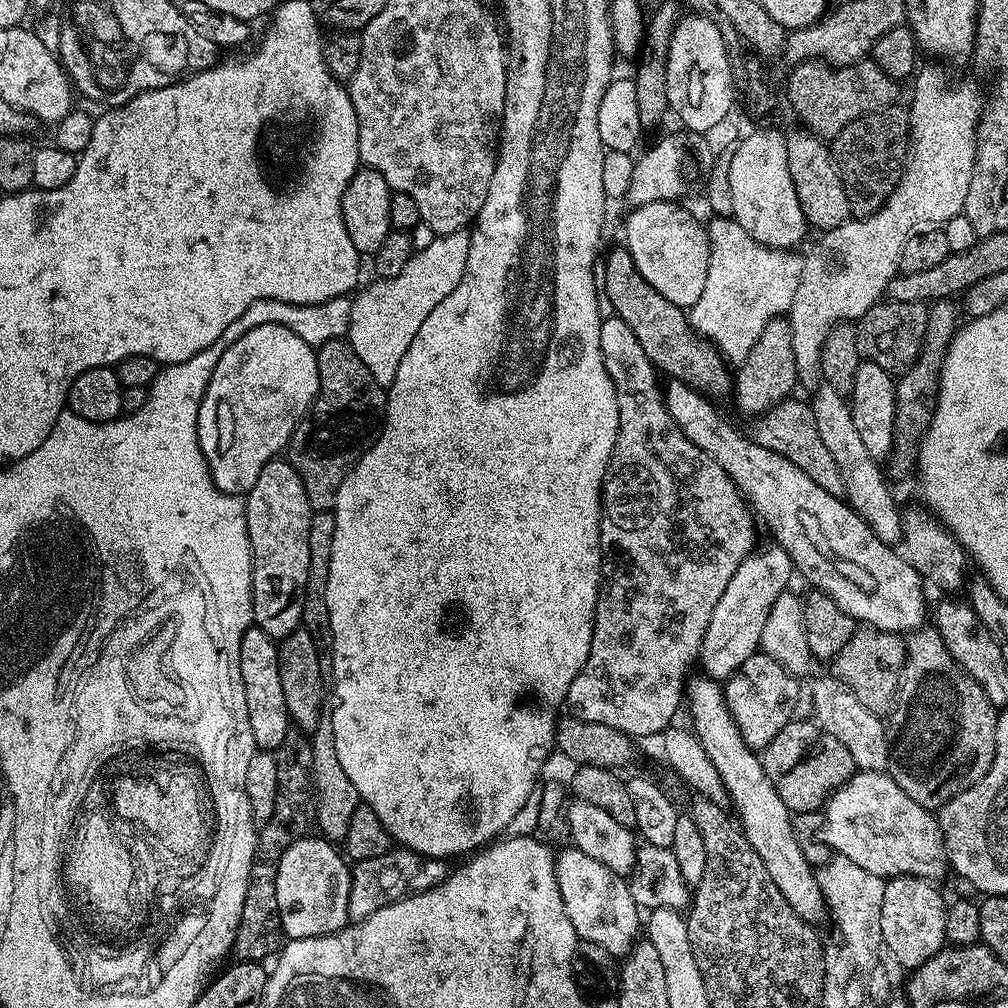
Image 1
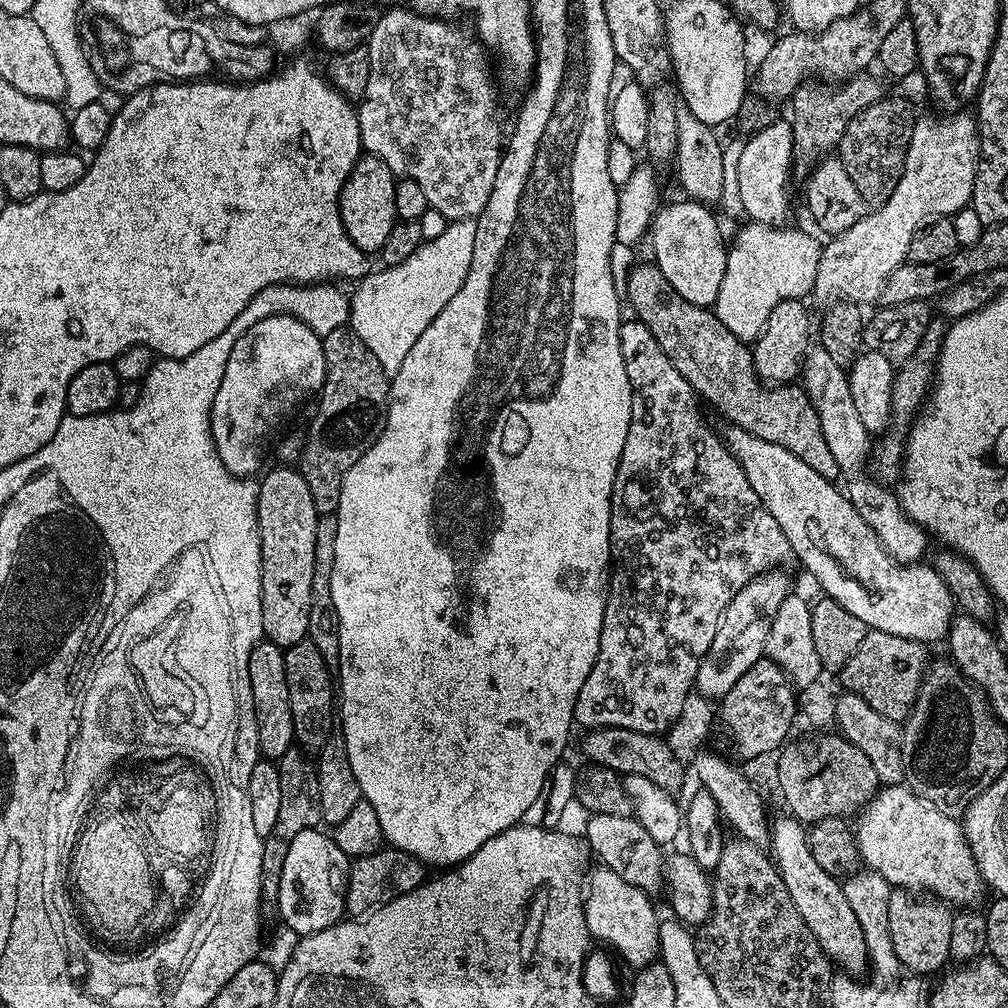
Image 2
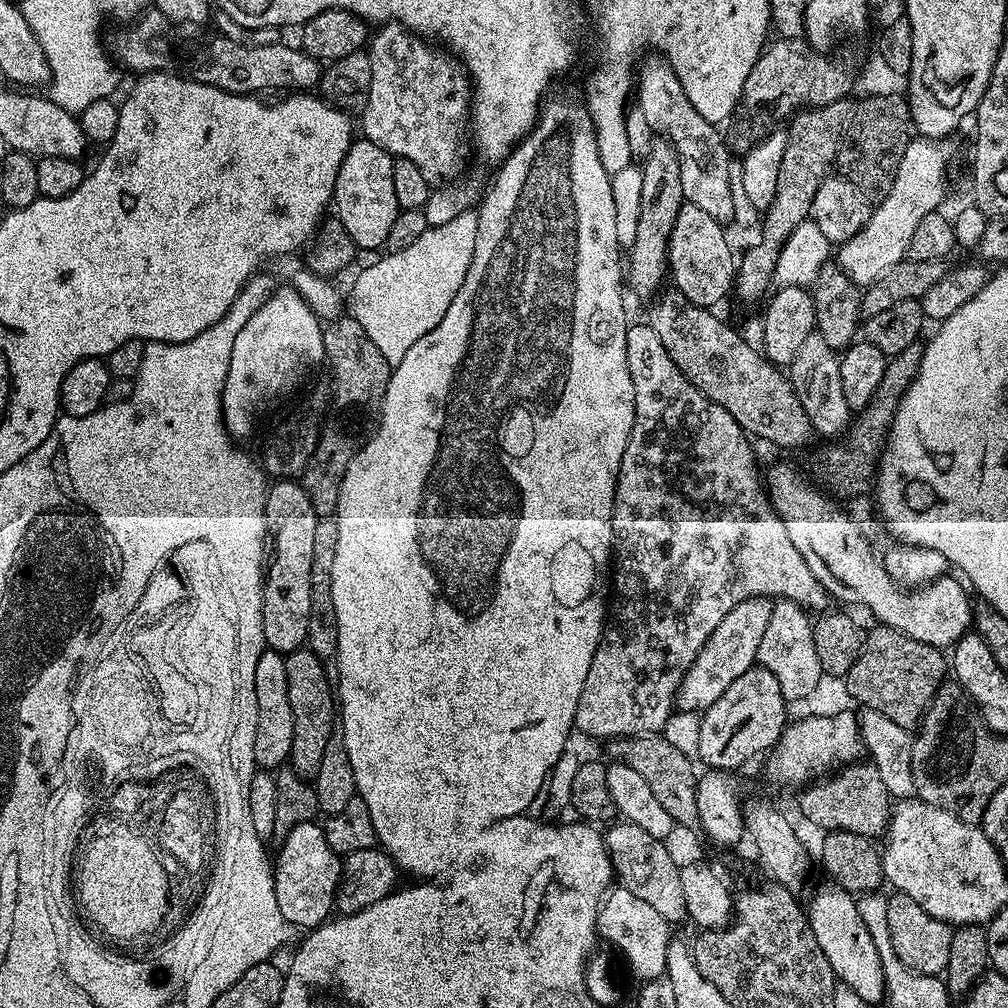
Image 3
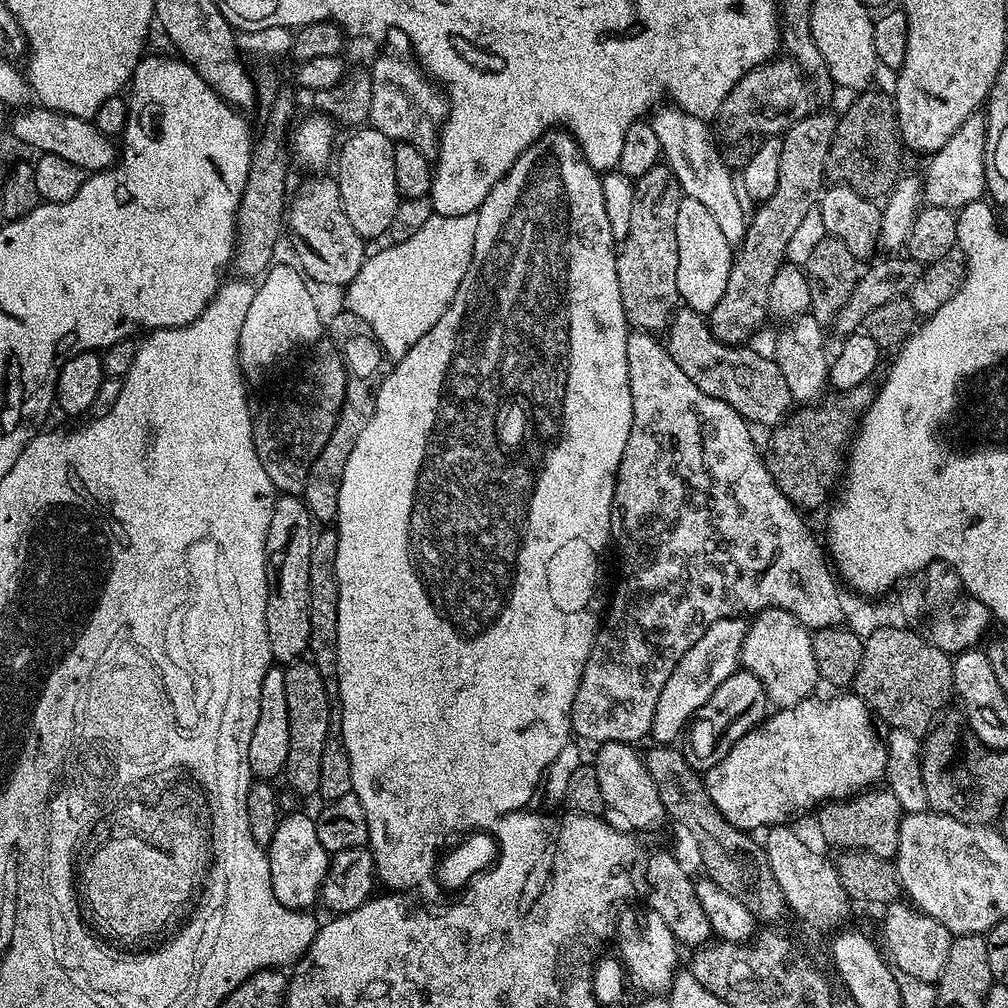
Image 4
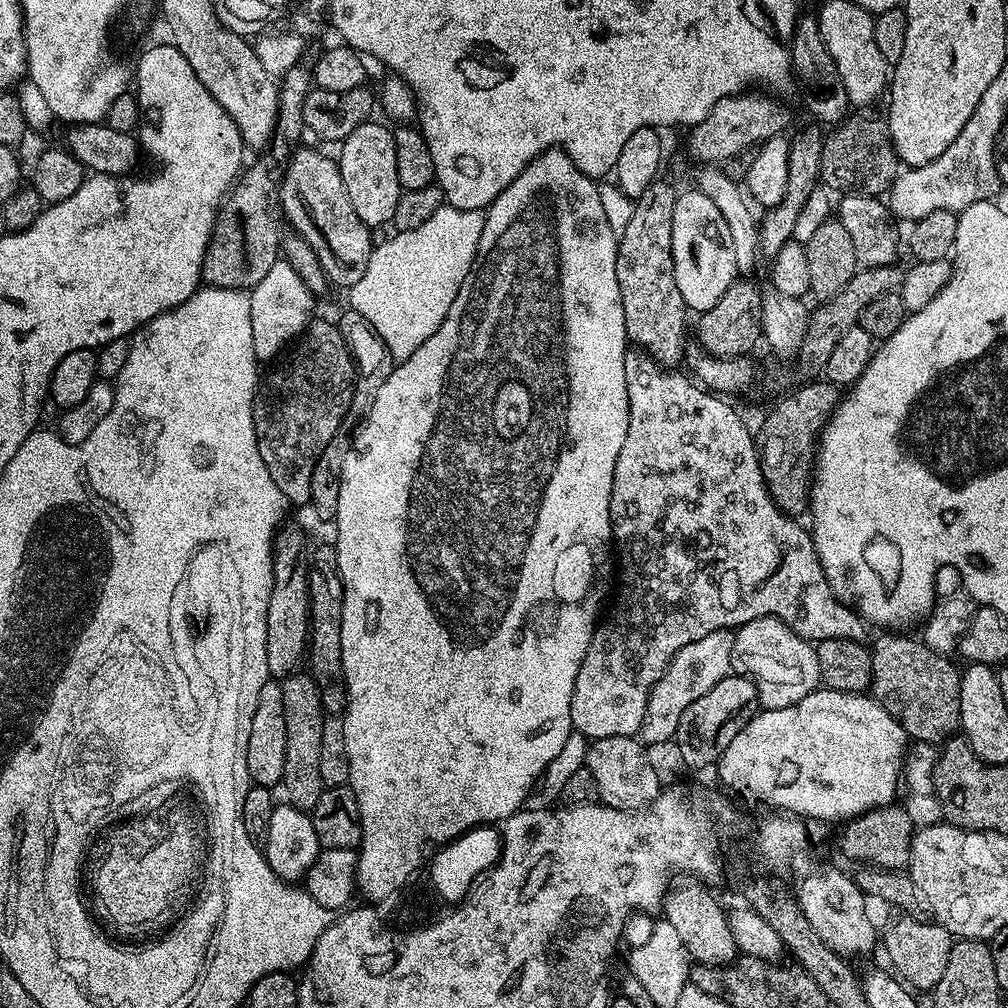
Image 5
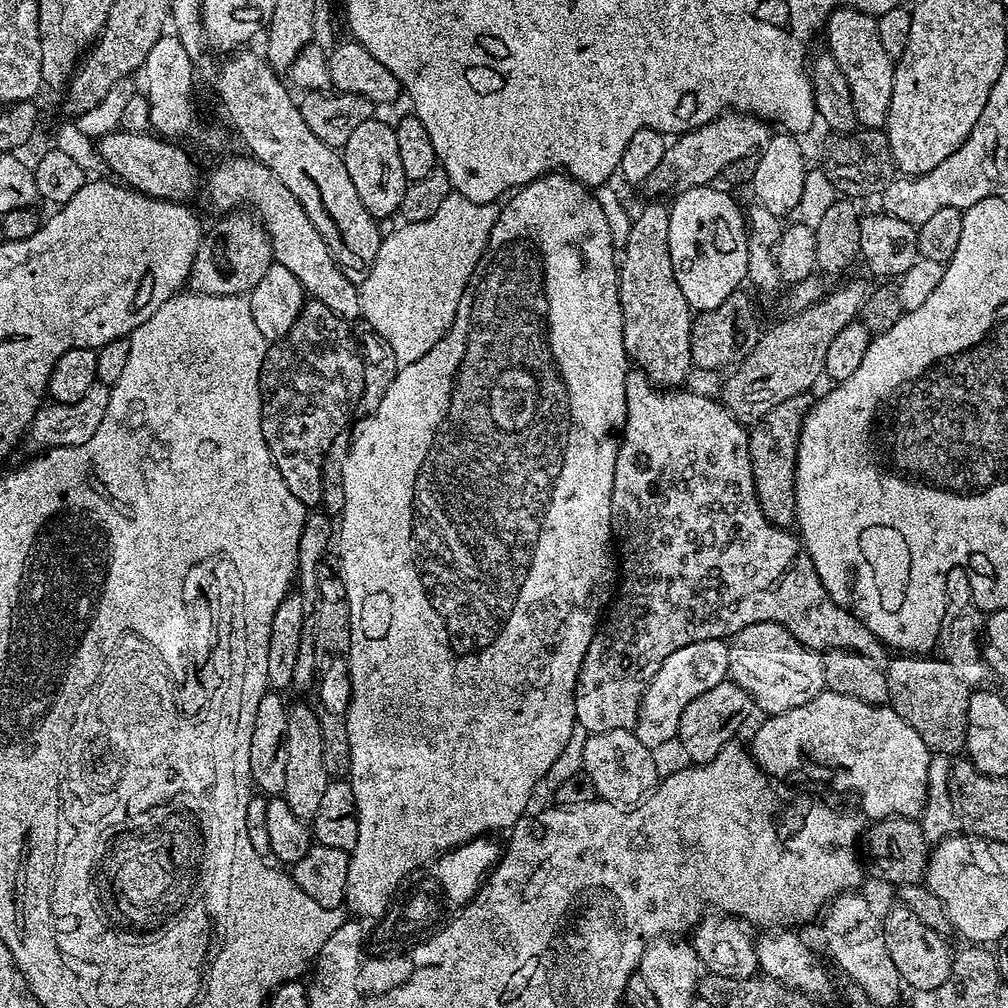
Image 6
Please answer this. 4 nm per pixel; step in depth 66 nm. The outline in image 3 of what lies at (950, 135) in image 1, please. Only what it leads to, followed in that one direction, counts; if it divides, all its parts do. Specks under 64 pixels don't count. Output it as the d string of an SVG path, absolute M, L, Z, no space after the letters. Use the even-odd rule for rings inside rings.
M909 139L900 173L894 179L894 186L890 186L890 194L873 207L866 226L858 234L854 234L854 238L839 245L840 269L857 286L867 286L881 280L896 267L898 261L905 259L910 237L914 235L918 222L922 222L926 214L941 207L944 187L948 184L948 155L951 152L951 146L944 140Z

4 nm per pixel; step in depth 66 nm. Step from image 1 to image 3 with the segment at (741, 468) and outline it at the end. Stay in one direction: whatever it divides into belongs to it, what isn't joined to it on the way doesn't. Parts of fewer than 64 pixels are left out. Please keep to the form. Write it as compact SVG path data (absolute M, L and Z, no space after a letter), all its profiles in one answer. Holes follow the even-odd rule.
M776 464L769 472L766 472L766 491L768 499L772 501L773 510L782 518L786 531L790 534L790 542L794 542L798 554L806 558L806 566L810 566L814 578L822 582L822 586L828 591L833 601L841 600L844 604L861 604L862 607L868 608L869 614L883 627L893 628L918 642L926 642L941 650L951 649L963 636L969 635L974 624L974 600L963 583L960 585L952 574L947 574L915 590L902 590L884 569L881 557L872 553L872 548L868 545L867 538L860 533L859 526L846 513L836 509L835 502L837 501L831 495L823 496L819 492L821 489L815 483L813 484L807 484L788 464Z

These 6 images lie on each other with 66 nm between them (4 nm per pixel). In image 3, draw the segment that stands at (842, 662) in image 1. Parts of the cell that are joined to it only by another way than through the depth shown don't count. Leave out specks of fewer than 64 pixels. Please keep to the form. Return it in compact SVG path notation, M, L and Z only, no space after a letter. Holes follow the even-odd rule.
M876 626L876 629L869 631L864 638L864 645L854 662L850 666L846 681L853 701L857 705L876 710L896 722L898 726L912 730L919 725L924 712L930 706L934 694L940 689L940 685L946 680L946 656L943 651L926 642L918 642L906 634L902 634L893 628Z

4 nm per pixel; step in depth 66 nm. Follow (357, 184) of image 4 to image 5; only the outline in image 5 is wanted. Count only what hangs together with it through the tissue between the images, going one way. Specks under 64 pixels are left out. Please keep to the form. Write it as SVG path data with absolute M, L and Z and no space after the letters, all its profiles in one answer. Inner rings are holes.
M372 123L360 124L358 130L344 139L339 145L338 163L346 194L350 194L350 202L354 202L358 218L362 218L367 228L376 230L383 223L394 220L395 206L402 189L398 182L398 162L394 159L393 129L387 123Z

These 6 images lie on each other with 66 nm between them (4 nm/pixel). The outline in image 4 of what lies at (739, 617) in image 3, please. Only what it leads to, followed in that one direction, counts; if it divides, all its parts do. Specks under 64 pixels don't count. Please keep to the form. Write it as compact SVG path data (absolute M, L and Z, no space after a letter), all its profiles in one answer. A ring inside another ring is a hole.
M725 618L714 622L706 634L702 634L702 638L698 638L698 642L694 642L686 654L682 654L682 662L674 666L674 674L670 674L662 694L658 696L650 733L657 745L671 745L679 736L681 739L682 733L696 711L706 702L706 698L710 698L710 694L714 694L714 690L718 690L718 686L722 686L722 682L726 682L726 678L738 670L742 642L748 633L748 626L749 621L744 618Z

